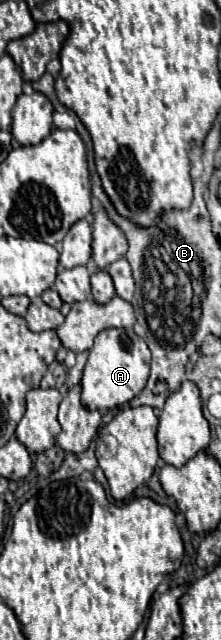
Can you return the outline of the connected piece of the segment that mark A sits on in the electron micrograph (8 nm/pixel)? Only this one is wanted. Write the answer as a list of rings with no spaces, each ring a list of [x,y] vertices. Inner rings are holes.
[[[105,329],[95,337],[95,345],[89,349],[81,379],[81,401],[89,411],[105,411],[127,405],[137,397],[149,379],[151,351],[147,343],[131,329]]]

